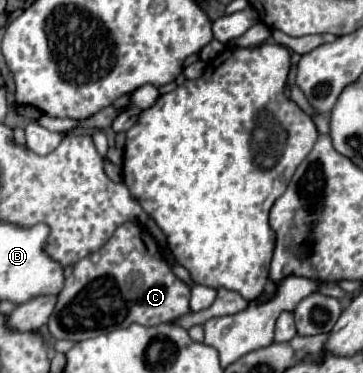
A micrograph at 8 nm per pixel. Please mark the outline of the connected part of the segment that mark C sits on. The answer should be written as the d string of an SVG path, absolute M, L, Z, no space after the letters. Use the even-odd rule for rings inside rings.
M125 222L97 252L85 256L75 264L73 274L65 280L65 286L57 296L57 304L53 314L49 316L47 326L49 326L49 334L55 340L81 342L87 338L107 334L117 328L125 328L133 322L141 326L175 322L179 316L185 316L191 312L189 298L191 298L191 288L171 272L151 234L135 222Z

